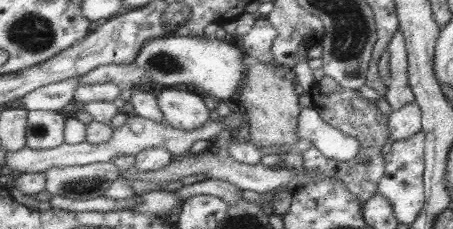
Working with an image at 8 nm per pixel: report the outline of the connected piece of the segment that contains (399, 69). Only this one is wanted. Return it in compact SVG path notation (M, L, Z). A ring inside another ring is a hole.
M399 28L389 38L386 48L389 53L390 77L387 80L385 99L393 111L401 108L404 104L414 102L411 87L407 84L407 54L403 34Z

